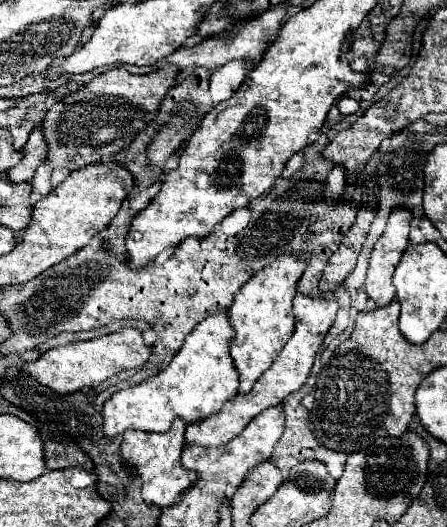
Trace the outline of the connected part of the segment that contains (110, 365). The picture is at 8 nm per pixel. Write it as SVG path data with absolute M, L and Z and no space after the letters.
M124 327L118 333L96 337L90 341L80 341L80 343L70 343L62 347L54 347L40 355L36 361L26 363L22 373L36 379L38 383L46 385L48 389L60 393L60 395L70 395L76 391L86 391L90 387L98 387L102 381L106 381L112 375L118 375L122 371L142 367L150 357L150 347L144 345L142 333L132 327Z

